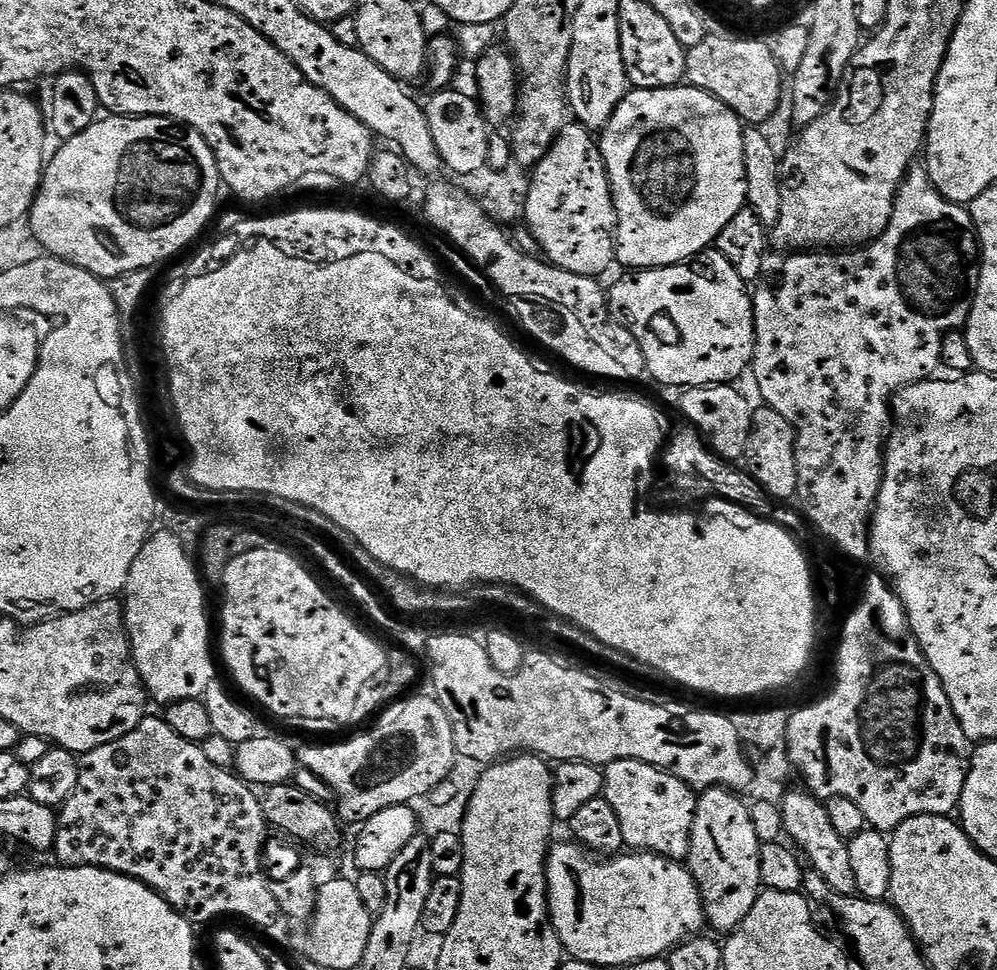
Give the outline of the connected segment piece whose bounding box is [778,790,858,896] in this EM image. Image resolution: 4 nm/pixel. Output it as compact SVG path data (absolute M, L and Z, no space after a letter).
M788 790L778 810L779 813L781 812L784 815L784 828L788 831L789 836L787 839L799 849L803 859L810 865L811 871L822 874L822 878L826 878L826 882L838 895L856 896L858 882L854 879L848 841L841 838L834 830L825 801L819 800L818 797L807 790L799 791Z

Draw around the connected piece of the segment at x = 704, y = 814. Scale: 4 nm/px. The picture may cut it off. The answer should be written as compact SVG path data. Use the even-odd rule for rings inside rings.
M706 788L699 793L686 861L686 867L704 899L707 923L713 924L723 934L735 932L746 914L754 910L754 902L762 891L762 839L752 821L751 810L740 800L743 799L727 788Z

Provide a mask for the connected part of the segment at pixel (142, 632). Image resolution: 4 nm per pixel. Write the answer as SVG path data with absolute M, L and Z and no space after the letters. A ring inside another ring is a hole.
M156 536L154 540L147 543L140 555L140 560L135 560L134 566L130 566L128 581L122 593L122 603L124 606L124 625L128 627L128 640L132 643L132 660L136 664L136 669L140 671L141 678L144 679L147 695L151 699L153 696L160 703L160 706L167 706L183 700L201 699L204 691L210 686L210 682L217 679L218 676L216 664L212 661L212 632L208 629L208 609L210 608L202 600L200 584L196 584L196 575L192 573L192 568L188 568L188 560L184 557L184 552L180 552L180 544L177 540L172 540L172 536Z

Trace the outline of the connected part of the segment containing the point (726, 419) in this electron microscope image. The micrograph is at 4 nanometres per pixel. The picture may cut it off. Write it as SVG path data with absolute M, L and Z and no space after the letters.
M707 384L701 388L689 388L681 391L680 412L688 416L689 425L694 426L706 441L707 447L721 460L740 462L745 459L750 442L752 414L751 404L732 384Z

